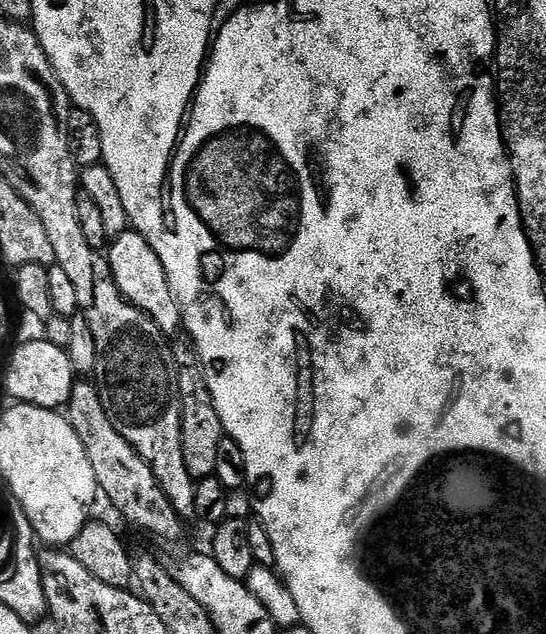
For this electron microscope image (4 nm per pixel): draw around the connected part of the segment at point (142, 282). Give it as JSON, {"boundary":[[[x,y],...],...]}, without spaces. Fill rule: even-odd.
{"boundary":[[[134,232],[119,235],[110,246],[111,251],[106,251],[105,257],[111,265],[115,287],[121,291],[123,299],[148,314],[164,334],[174,335],[174,330],[181,326],[179,305],[169,288],[169,280],[157,252],[153,252],[151,245]]]}

